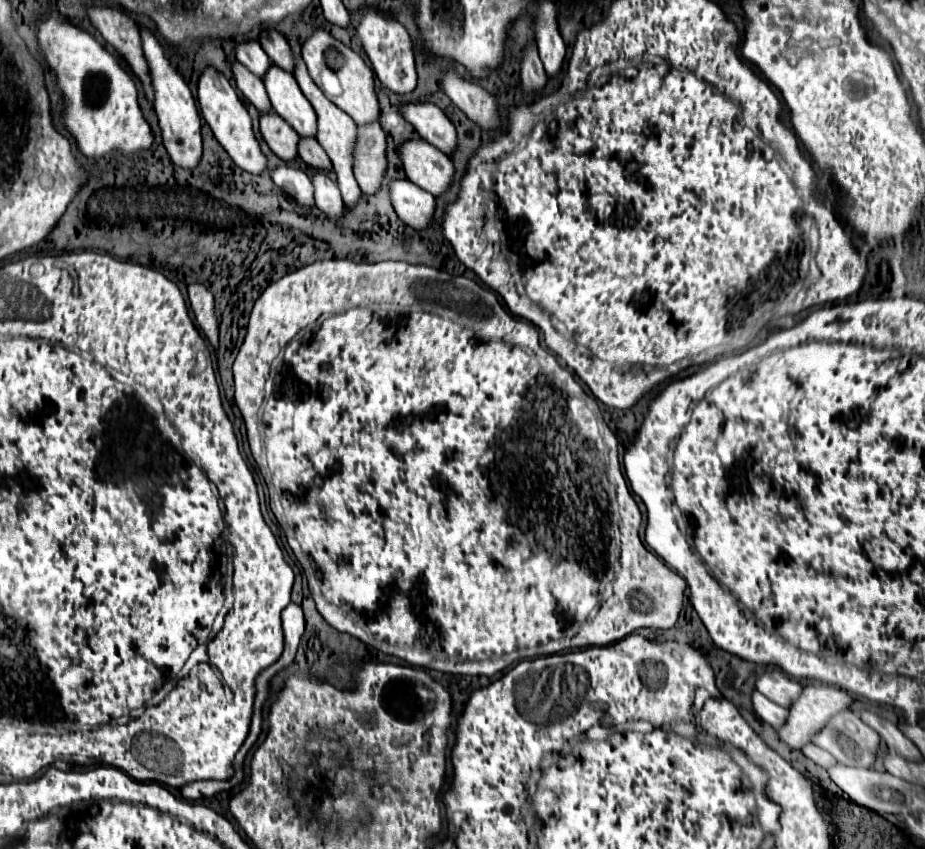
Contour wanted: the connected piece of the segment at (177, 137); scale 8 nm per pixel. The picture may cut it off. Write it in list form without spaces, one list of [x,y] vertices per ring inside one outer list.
[[[142,32],[142,46],[144,46],[148,66],[150,66],[152,86],[156,90],[154,108],[156,108],[156,114],[160,120],[162,144],[174,164],[178,164],[180,168],[196,168],[202,158],[202,134],[200,134],[200,116],[198,116],[196,100],[194,100],[190,88],[186,86],[186,82],[180,78],[180,74],[170,66],[168,58],[164,56],[162,46],[158,44],[158,40],[152,32]]]

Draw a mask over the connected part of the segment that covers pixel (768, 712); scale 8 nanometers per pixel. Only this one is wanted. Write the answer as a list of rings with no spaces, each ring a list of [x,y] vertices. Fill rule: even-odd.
[[[754,692],[752,694],[752,704],[754,704],[754,710],[758,712],[758,716],[764,720],[764,722],[768,722],[770,726],[774,726],[776,730],[786,722],[786,718],[788,718],[788,710],[786,708],[782,708],[782,706],[778,706],[778,704],[774,704],[772,700],[768,700],[768,698],[764,698],[760,692]]]

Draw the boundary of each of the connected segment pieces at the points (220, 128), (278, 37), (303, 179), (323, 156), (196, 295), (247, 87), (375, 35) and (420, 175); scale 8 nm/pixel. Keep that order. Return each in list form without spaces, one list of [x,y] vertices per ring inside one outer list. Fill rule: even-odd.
[[[206,68],[200,76],[198,82],[198,102],[202,108],[202,116],[208,122],[208,126],[212,128],[216,140],[224,146],[224,150],[230,154],[230,158],[234,160],[236,166],[240,166],[242,170],[250,172],[250,174],[262,174],[268,170],[268,158],[264,156],[260,142],[254,134],[254,126],[252,126],[252,118],[248,114],[248,110],[244,108],[244,104],[240,102],[236,90],[230,86],[230,82],[214,68]]]
[[[276,30],[264,32],[264,34],[260,36],[260,44],[262,44],[264,52],[270,56],[270,60],[272,60],[278,68],[282,68],[282,70],[286,70],[286,72],[294,72],[292,68],[296,66],[296,56],[294,56],[294,52],[292,52],[288,40],[286,40],[280,32],[276,32]]]
[[[280,166],[270,170],[270,176],[278,188],[282,188],[300,206],[314,206],[314,186],[310,178],[292,166]]]
[[[300,138],[298,152],[300,152],[300,158],[310,168],[324,170],[324,172],[332,172],[332,162],[330,162],[328,154],[324,152],[324,148],[318,144],[318,140],[314,140],[314,138]]]
[[[192,284],[192,286],[188,286],[188,298],[190,298],[190,306],[196,314],[198,326],[202,328],[202,332],[206,334],[206,338],[218,352],[218,320],[216,320],[216,312],[214,312],[212,292],[202,284]]]
[[[234,62],[232,70],[234,70],[236,84],[238,84],[240,92],[258,108],[258,112],[272,112],[272,104],[270,104],[270,98],[266,94],[264,82],[260,78],[252,76],[252,72],[248,72],[248,68],[240,66],[238,62]]]
[[[366,10],[366,12],[362,12],[362,20],[356,28],[356,34],[362,38],[364,50],[372,62],[372,68],[374,68],[374,74],[378,76],[378,80],[390,92],[394,92],[398,96],[410,94],[416,88],[416,64],[414,64],[412,40],[408,36],[406,28],[396,20],[384,18],[376,10]]]
[[[426,140],[404,142],[400,158],[408,180],[434,196],[442,196],[454,182],[456,168],[452,158]]]

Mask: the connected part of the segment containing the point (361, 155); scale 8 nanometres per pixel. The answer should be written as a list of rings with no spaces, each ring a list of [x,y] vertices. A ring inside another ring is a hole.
[[[378,122],[358,128],[358,148],[356,148],[354,172],[356,172],[356,180],[362,192],[368,196],[380,190],[380,184],[386,176],[386,170],[388,170],[386,148],[388,148],[386,134]]]

